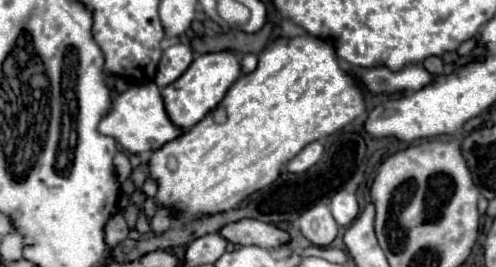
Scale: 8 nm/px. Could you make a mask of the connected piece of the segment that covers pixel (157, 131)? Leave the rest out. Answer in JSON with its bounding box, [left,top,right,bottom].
[99,82,181,154]

